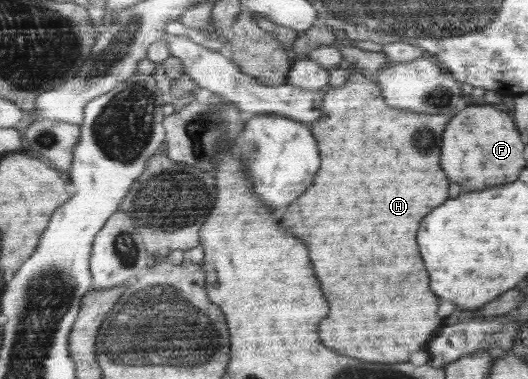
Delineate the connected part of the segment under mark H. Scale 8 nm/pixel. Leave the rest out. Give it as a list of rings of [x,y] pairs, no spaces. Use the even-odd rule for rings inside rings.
[[[351,72],[349,76],[350,79],[346,85],[332,88],[325,93],[324,115],[318,123],[311,125],[311,131],[313,135],[318,135],[318,143],[322,143],[322,151],[324,151],[322,171],[318,171],[318,179],[314,179],[314,187],[310,187],[310,191],[306,191],[306,195],[302,195],[300,199],[294,199],[290,207],[286,207],[282,223],[286,223],[286,227],[290,227],[294,235],[302,235],[302,239],[310,243],[310,251],[314,251],[314,271],[318,271],[318,279],[322,279],[322,287],[326,287],[326,299],[330,299],[330,319],[322,323],[322,343],[326,343],[326,347],[334,347],[334,351],[342,351],[342,355],[354,355],[356,359],[364,359],[370,363],[410,363],[410,359],[414,359],[414,355],[418,355],[418,351],[426,347],[426,343],[434,339],[434,335],[438,335],[438,327],[442,327],[442,317],[438,317],[440,299],[428,289],[428,273],[418,253],[416,231],[424,215],[428,215],[434,207],[442,205],[444,201],[450,201],[450,187],[454,187],[454,181],[448,179],[438,157],[442,153],[440,151],[442,133],[446,129],[446,123],[452,117],[420,115],[420,113],[392,109],[386,105],[381,87],[371,80],[371,75]],[[326,151],[332,151],[332,157],[328,157]]]

